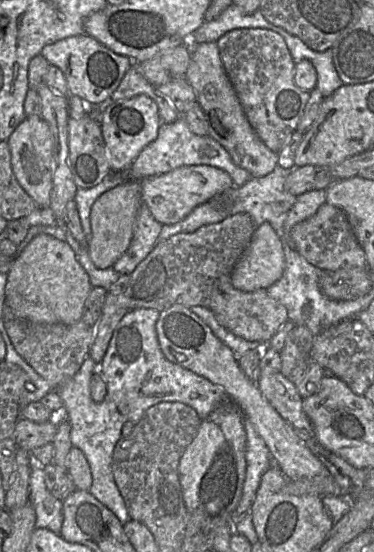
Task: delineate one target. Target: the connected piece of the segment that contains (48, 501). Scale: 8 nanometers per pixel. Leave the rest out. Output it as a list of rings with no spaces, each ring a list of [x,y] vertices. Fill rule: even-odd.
[[[32,459],[29,481],[29,503],[36,513],[36,528],[60,534],[63,523],[63,501],[57,499],[45,484],[44,466]]]

